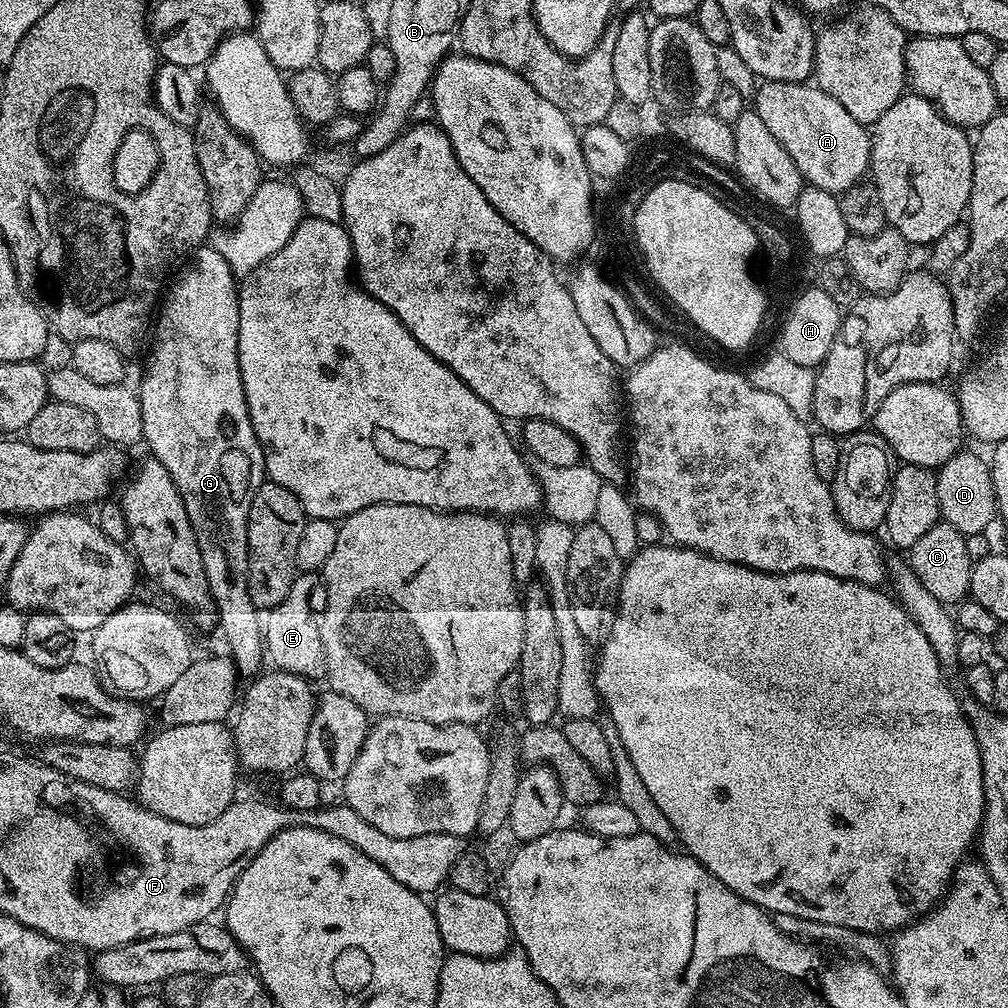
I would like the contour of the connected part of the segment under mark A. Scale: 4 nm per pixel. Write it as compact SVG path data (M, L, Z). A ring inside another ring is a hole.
M765 81L757 87L754 102L758 118L762 118L762 122L766 122L766 127L770 129L770 134L774 134L778 142L782 142L786 154L794 158L794 166L798 166L800 175L811 187L821 188L833 194L843 194L869 175L872 162L872 137L869 129L855 121L853 115L840 102L830 94L824 93L817 85L808 82L798 84Z

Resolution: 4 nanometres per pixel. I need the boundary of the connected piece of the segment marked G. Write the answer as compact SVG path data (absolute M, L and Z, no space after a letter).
M215 246L195 249L187 257L186 263L188 265L180 273L175 273L176 281L174 276L167 285L154 320L156 345L152 348L148 373L145 374L140 388L138 387L142 406L143 443L148 444L152 451L149 452L151 459L166 466L186 506L190 526L194 526L194 534L198 538L198 550L202 550L206 582L210 586L212 602L218 613L218 628L220 624L224 631L224 640L228 643L230 659L241 677L256 678L265 667L263 664L266 664L266 649L262 616L250 598L248 515L254 494L265 483L266 473L264 448L256 437L250 410L246 406L238 362L238 280L233 276L226 258L218 254Z

